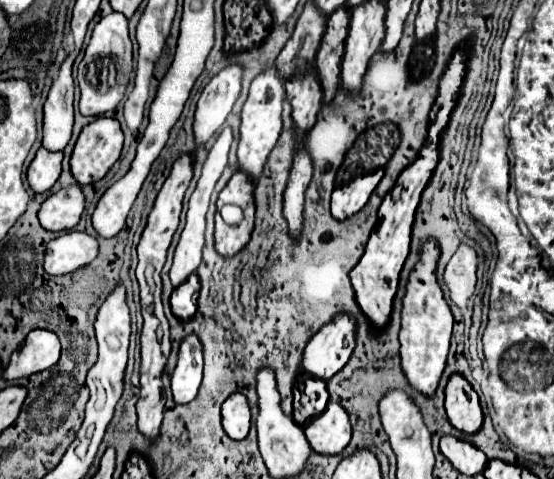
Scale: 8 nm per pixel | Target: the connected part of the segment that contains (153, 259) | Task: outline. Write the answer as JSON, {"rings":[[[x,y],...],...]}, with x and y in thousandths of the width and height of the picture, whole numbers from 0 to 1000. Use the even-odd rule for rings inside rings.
{"rings":[[[327,324],[309,353],[309,365],[294,382],[280,428],[269,445],[265,474],[255,491],[255,503],[247,511],[247,532],[251,532],[251,553],[247,553],[247,587],[255,599],[255,653],[258,653],[258,687],[255,687],[255,825],[247,837],[247,866],[251,866],[251,900],[258,912],[269,921],[287,916],[291,900],[291,879],[294,879],[294,854],[298,854],[298,829],[294,829],[294,800],[291,783],[301,758],[301,745],[309,737],[309,708],[305,708],[305,674],[294,653],[291,637],[291,562],[298,553],[301,520],[309,511],[312,486],[319,482],[323,470],[323,449],[327,449],[327,420],[330,407],[341,390],[341,378],[348,370],[348,344],[341,324]]]}

